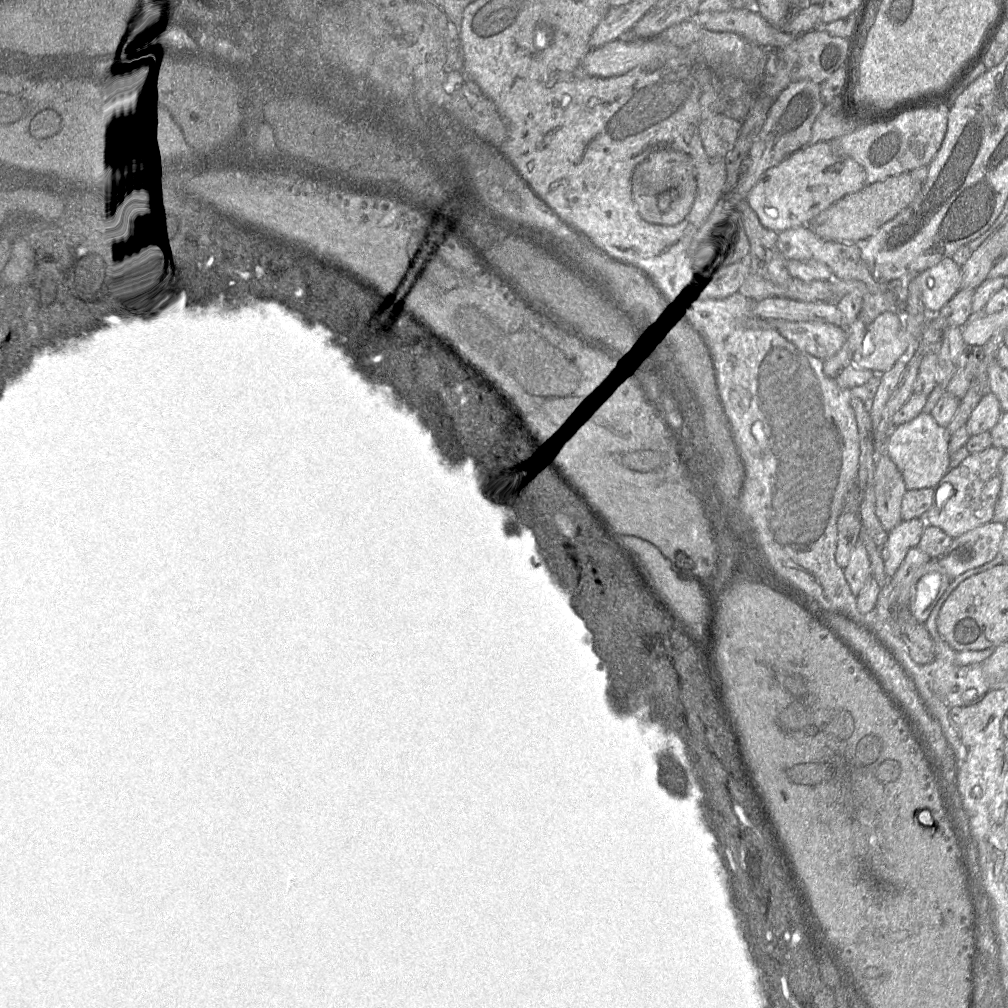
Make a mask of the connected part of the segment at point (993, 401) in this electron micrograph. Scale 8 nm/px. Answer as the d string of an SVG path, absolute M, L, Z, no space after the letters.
M990 392L985 393L966 423L969 435L990 431L998 423L1002 413L997 397Z

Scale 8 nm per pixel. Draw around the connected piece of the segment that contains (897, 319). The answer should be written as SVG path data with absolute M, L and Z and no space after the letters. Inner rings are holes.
M884 312L866 327L862 342L852 356L852 364L875 374L888 371L912 349L903 314Z

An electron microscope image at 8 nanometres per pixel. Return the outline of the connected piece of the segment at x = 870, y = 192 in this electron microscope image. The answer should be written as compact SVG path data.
M901 173L880 182L865 185L861 190L833 203L805 226L824 240L859 244L906 208L917 196L922 184L910 173Z

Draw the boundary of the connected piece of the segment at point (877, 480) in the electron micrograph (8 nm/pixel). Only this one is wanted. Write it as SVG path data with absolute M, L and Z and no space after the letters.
M886 453L878 456L873 485L875 513L883 528L890 531L902 521L902 498L907 488L897 465Z

